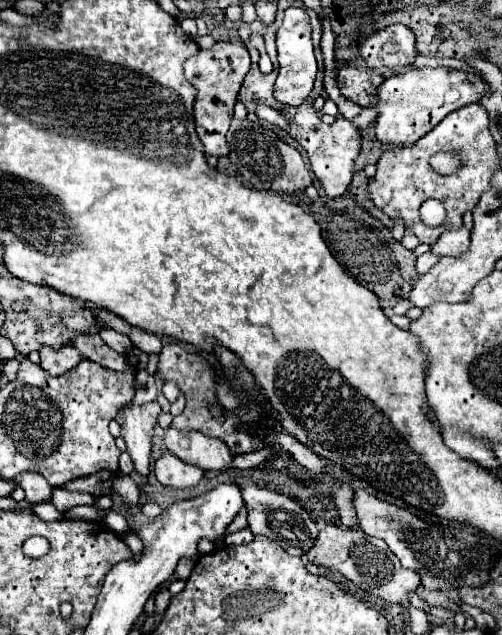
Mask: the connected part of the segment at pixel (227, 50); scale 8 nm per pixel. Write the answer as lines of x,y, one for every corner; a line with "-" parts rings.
215,42
209,50
199,50
199,54
191,56
183,68
187,80
197,88
195,104
193,104
193,120
199,140
205,146
207,156
227,156
229,146
225,140
225,134
229,130
229,122
233,118
233,106
237,102
239,88
243,84
245,74
249,72
251,58
243,44
231,44
231,42

